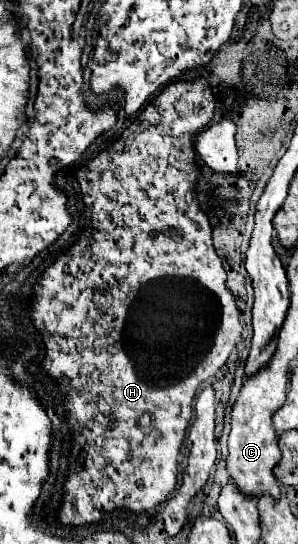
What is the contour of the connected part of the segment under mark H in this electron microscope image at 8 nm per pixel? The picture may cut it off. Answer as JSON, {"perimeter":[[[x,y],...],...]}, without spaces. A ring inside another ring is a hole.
{"perimeter":[[[197,77],[193,81],[171,83],[135,117],[135,121],[121,133],[119,139],[115,139],[105,151],[101,151],[95,159],[91,159],[89,165],[83,169],[83,173],[77,173],[77,181],[81,185],[83,203],[87,205],[89,213],[91,213],[93,225],[92,255],[89,253],[91,241],[85,237],[85,233],[81,233],[77,243],[65,255],[59,255],[55,259],[55,263],[45,269],[43,279],[39,279],[33,287],[33,295],[31,295],[31,301],[27,305],[27,315],[33,321],[35,329],[39,331],[41,339],[45,341],[45,345],[49,345],[45,359],[39,365],[39,369],[51,381],[61,381],[61,391],[65,397],[63,407],[67,411],[65,419],[67,419],[71,437],[75,441],[73,471],[65,479],[63,499],[61,499],[61,507],[57,511],[57,521],[63,525],[99,523],[105,513],[111,513],[117,509],[127,509],[131,513],[143,513],[143,511],[151,511],[151,509],[159,507],[163,501],[169,499],[169,495],[177,483],[177,477],[175,477],[177,455],[179,455],[185,434],[186,439],[190,426],[195,421],[195,399],[201,393],[201,391],[197,393],[197,389],[203,381],[207,381],[211,375],[215,375],[227,363],[229,353],[235,349],[235,343],[241,337],[243,327],[239,323],[239,309],[237,309],[233,293],[225,285],[227,277],[225,277],[223,263],[221,263],[219,255],[215,253],[215,247],[211,241],[211,225],[209,225],[207,215],[199,207],[199,199],[197,199],[197,191],[195,191],[195,187],[201,179],[201,171],[197,165],[197,153],[195,153],[195,137],[197,137],[197,133],[205,131],[205,127],[209,125],[209,121],[213,117],[213,109],[215,109],[215,99],[213,99],[213,93],[211,93],[207,79]],[[87,291],[89,293],[91,291],[107,291],[111,295],[111,307],[105,313],[87,313]],[[119,353],[125,353],[125,363],[117,363]]]}

